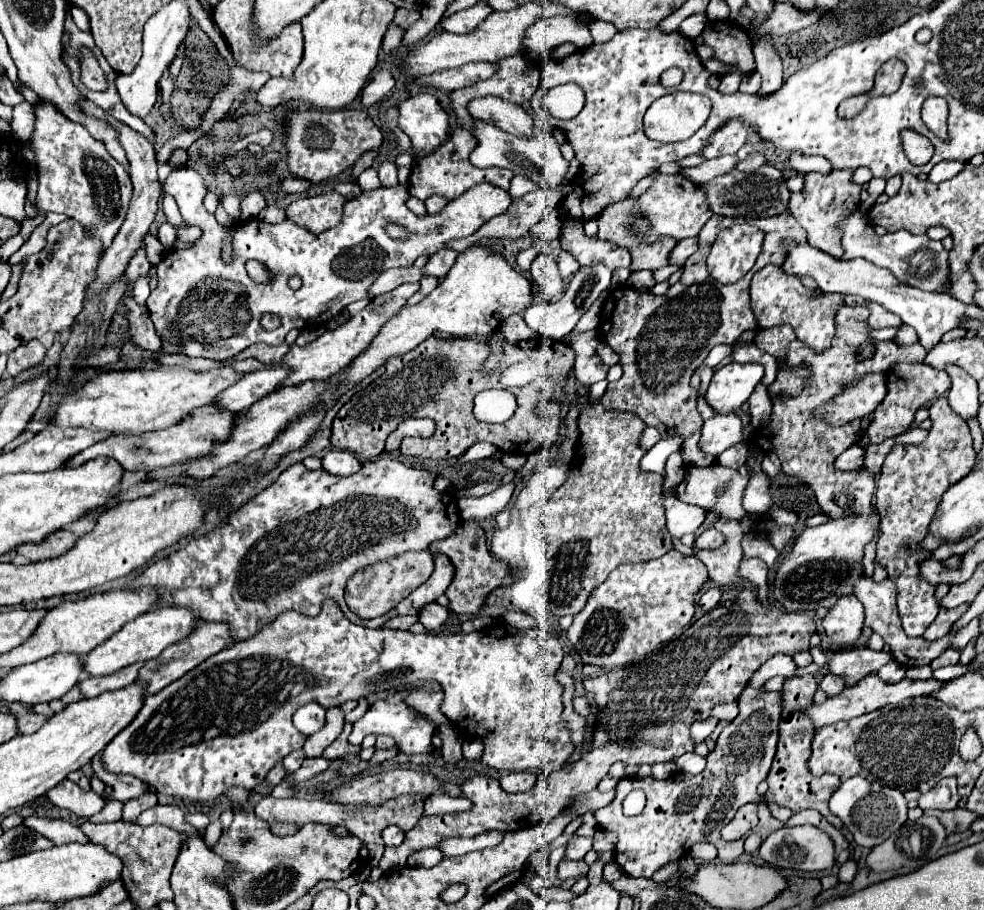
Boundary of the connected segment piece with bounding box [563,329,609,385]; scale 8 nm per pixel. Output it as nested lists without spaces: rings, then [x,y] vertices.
[[[571,331],[569,335],[563,337],[563,341],[573,347],[575,351],[575,365],[573,365],[573,373],[577,377],[579,383],[583,385],[593,385],[601,379],[607,377],[609,367],[599,359],[597,355],[597,345],[599,345],[599,333],[593,331],[585,331],[585,333],[575,333]]]

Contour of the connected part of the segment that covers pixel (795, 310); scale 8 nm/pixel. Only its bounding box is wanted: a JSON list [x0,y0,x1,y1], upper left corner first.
[751,265,843,351]

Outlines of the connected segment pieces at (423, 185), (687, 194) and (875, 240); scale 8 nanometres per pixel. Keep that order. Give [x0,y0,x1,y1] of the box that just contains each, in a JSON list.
[[409,129,513,201],[631,173,711,245],[841,211,949,293]]

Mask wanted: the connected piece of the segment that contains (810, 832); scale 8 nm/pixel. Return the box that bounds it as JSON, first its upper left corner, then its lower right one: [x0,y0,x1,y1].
[759,825,835,871]

